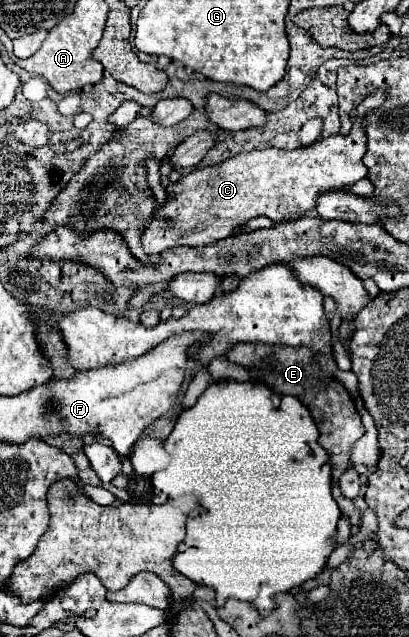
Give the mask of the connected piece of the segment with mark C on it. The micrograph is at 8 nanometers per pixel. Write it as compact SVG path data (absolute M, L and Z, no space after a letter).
M376 91L364 103L360 103L360 107L356 107L356 111L352 113L354 127L352 127L350 135L346 135L346 137L332 135L328 139L318 139L316 143L302 147L302 149L294 149L294 151L270 147L270 149L262 149L262 151L240 153L236 157L226 159L222 165L200 167L200 169L192 171L190 175L184 175L178 183L168 183L166 185L166 193L168 193L166 203L156 207L152 221L148 225L144 225L144 229L142 229L144 253L156 255L166 249L180 247L180 245L186 245L186 247L212 245L212 243L228 237L236 225L246 223L260 215L266 215L274 221L300 219L314 209L320 193L330 191L330 189L340 189L340 187L346 187L346 185L352 185L352 183L364 179L368 175L368 169L362 163L362 157L366 153L366 133L362 129L362 119L364 119L366 111L378 109L384 99L386 99L384 91Z

